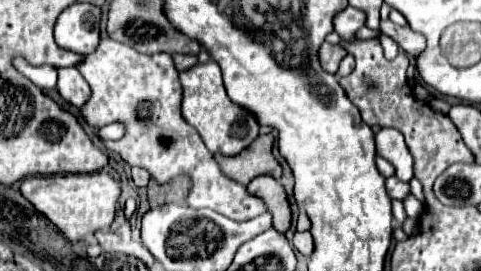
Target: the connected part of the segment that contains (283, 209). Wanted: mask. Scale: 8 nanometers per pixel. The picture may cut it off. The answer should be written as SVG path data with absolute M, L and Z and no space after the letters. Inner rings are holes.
M257 176L253 178L253 182L247 184L247 192L253 196L259 196L265 202L267 210L273 216L273 228L285 234L291 224L291 210L289 210L289 202L283 186L271 176Z

